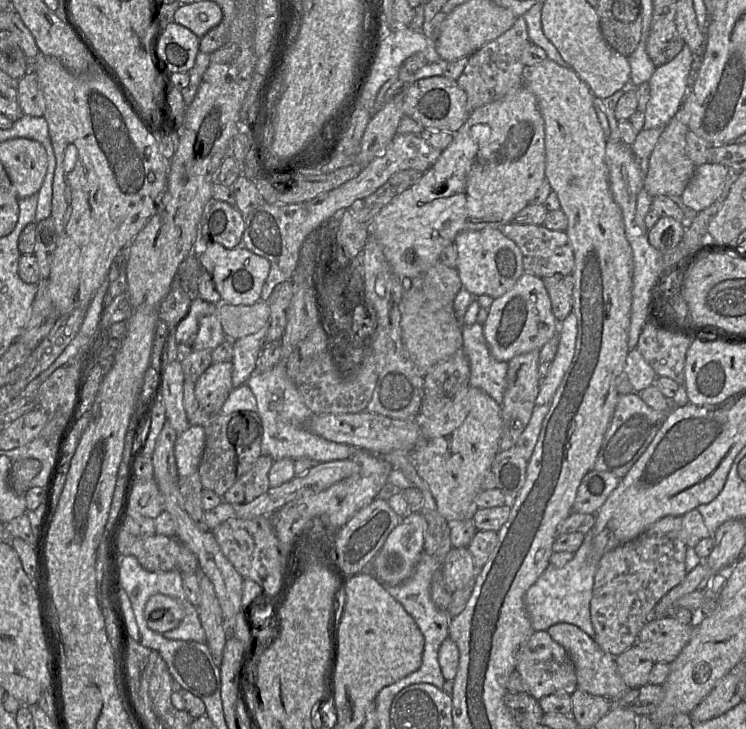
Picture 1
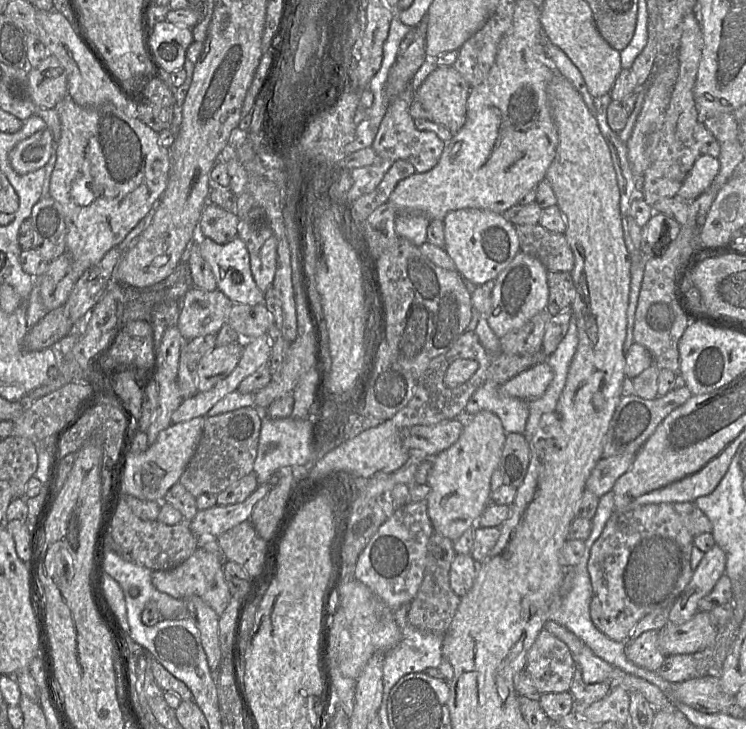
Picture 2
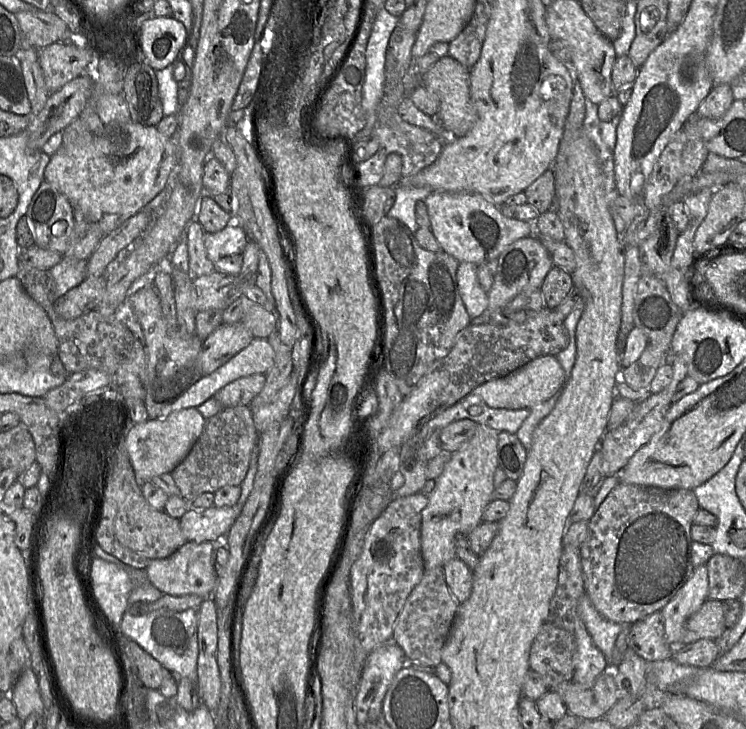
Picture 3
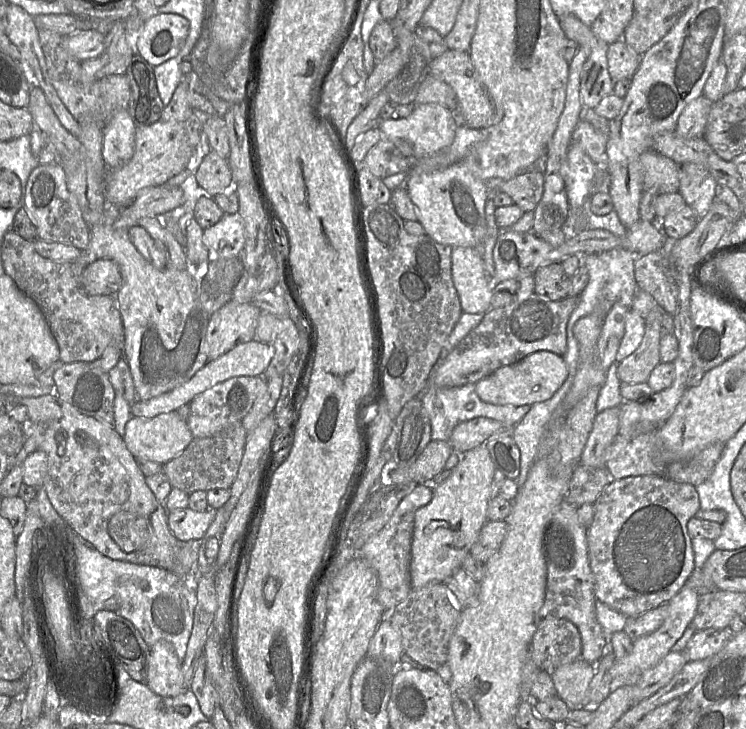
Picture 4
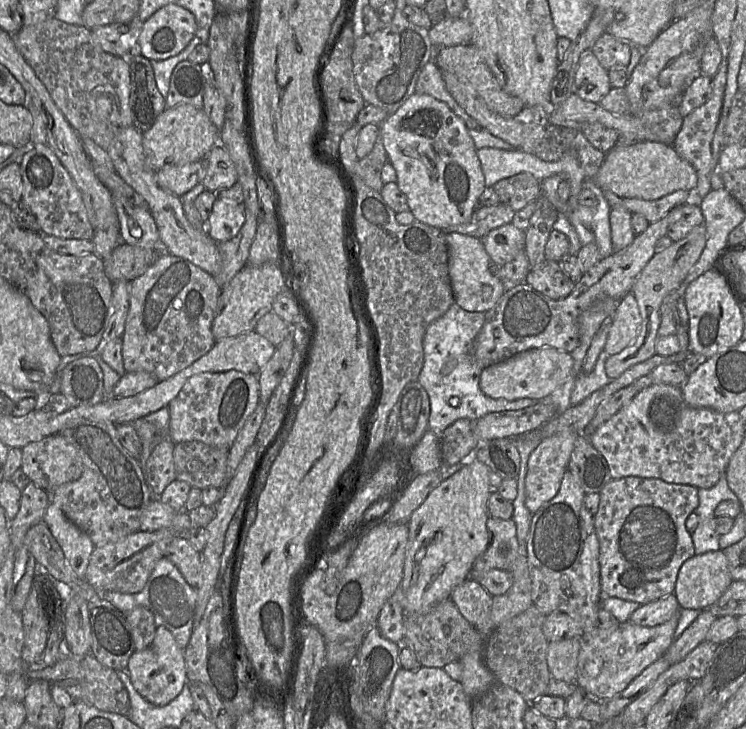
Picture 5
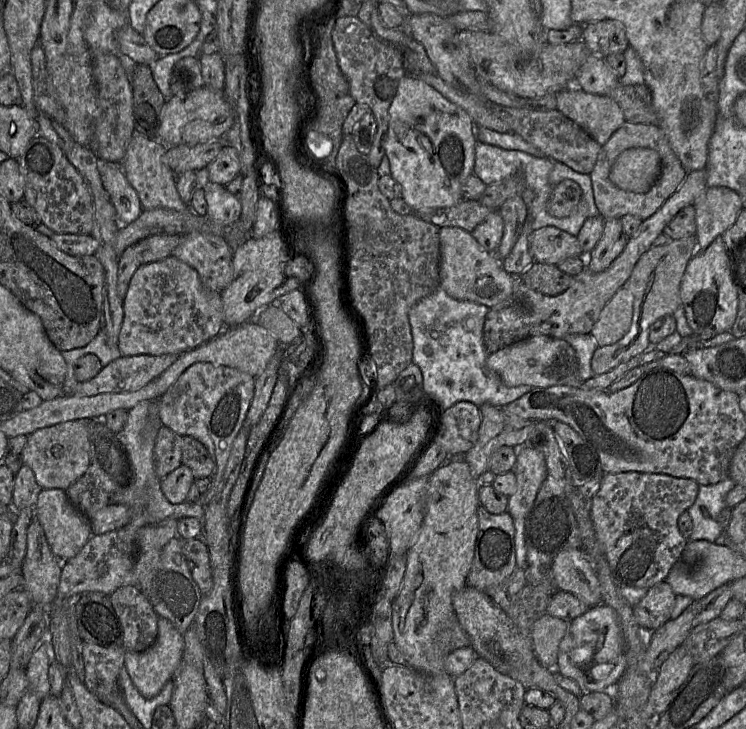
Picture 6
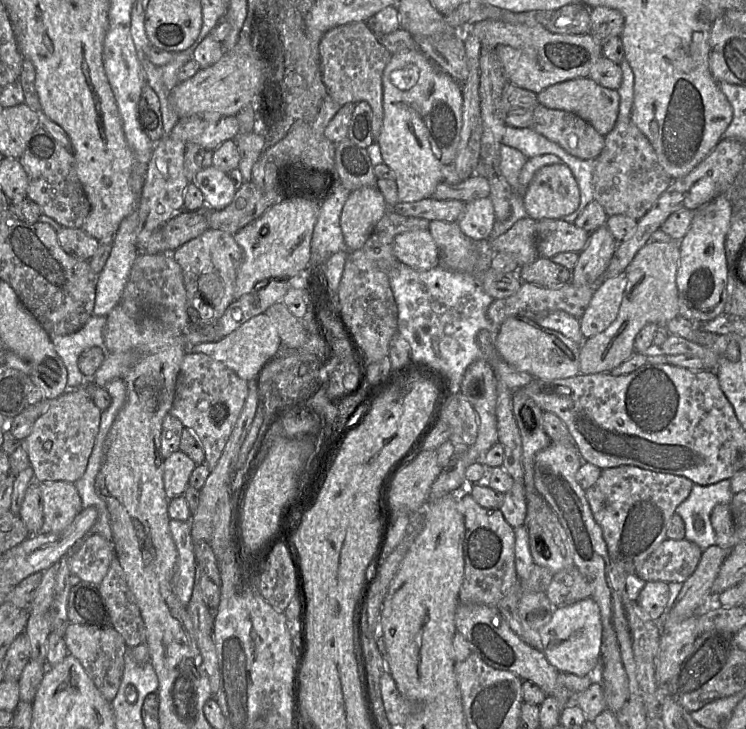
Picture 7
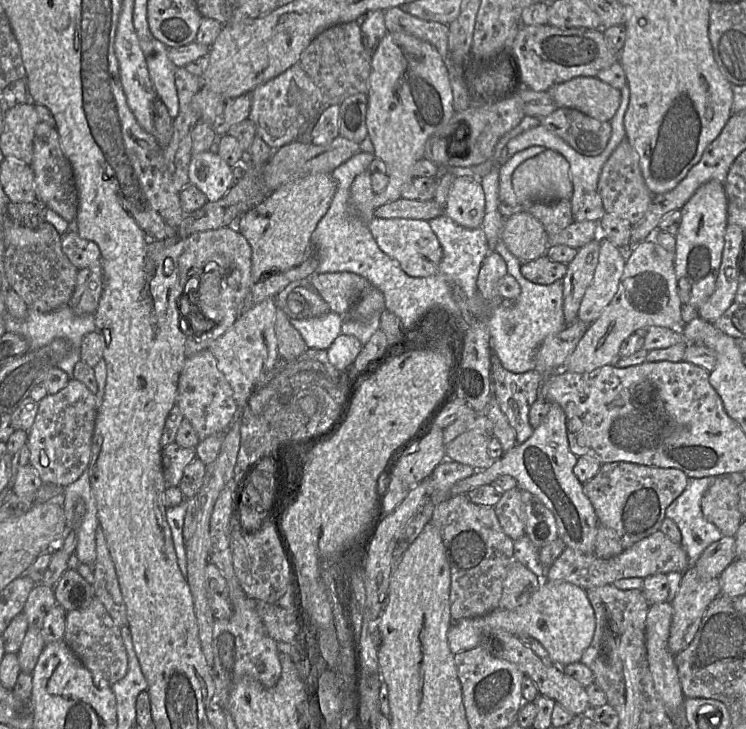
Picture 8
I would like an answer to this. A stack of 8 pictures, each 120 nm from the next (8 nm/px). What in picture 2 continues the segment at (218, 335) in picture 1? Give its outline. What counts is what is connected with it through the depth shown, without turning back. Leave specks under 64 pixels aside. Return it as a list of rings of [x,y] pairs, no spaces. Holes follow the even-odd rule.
[[[192,286],[180,301],[180,313],[177,327],[183,341],[190,341],[196,337],[214,334],[216,335],[222,325],[226,323],[233,302],[220,290],[206,291]]]

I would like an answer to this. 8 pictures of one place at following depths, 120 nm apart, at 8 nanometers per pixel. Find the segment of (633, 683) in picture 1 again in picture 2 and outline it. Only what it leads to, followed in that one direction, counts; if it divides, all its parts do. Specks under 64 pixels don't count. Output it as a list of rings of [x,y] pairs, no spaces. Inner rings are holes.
[[[650,630],[629,642],[625,647],[627,658],[635,665],[657,672],[668,656],[659,644],[659,630]]]

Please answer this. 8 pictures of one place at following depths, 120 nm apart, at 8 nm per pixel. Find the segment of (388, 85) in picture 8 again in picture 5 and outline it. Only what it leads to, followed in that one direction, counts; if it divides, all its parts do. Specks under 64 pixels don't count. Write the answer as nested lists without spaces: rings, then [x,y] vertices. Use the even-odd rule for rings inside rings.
[[[415,92],[392,115],[380,124],[384,149],[396,170],[397,185],[405,195],[416,220],[443,230],[452,225],[468,223],[479,207],[478,199],[485,189],[485,180],[477,149],[465,122],[444,102],[427,94]]]

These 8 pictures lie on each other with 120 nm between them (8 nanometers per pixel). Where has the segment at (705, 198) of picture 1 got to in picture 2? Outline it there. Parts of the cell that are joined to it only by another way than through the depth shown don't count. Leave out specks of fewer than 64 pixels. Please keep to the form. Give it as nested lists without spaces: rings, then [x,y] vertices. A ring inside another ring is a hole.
[[[707,154],[700,155],[686,176],[677,194],[678,197],[686,201],[696,199],[710,188],[719,170],[718,158]]]

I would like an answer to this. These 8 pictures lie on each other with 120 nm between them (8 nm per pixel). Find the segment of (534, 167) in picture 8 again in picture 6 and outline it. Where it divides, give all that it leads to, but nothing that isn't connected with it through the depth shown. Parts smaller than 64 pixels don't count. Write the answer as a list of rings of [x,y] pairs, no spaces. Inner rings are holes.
[[[564,179],[553,186],[546,210],[551,216],[566,217],[576,210],[582,195],[582,189],[575,181]]]

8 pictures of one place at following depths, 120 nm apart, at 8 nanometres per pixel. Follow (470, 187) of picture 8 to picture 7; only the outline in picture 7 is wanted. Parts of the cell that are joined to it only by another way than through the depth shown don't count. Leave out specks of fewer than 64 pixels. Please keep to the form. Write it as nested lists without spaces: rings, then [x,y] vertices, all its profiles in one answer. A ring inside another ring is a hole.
[[[489,197],[466,202],[465,210],[456,222],[461,231],[472,240],[489,239],[496,221]]]

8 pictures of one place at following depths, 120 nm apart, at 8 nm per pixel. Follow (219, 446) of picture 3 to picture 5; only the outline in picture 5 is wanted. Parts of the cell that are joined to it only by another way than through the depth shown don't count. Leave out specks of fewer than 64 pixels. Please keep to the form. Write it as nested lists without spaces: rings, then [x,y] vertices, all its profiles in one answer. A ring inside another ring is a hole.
[[[200,441],[177,443],[173,451],[176,479],[201,490],[208,486],[224,489],[228,455],[229,448],[217,448]]]

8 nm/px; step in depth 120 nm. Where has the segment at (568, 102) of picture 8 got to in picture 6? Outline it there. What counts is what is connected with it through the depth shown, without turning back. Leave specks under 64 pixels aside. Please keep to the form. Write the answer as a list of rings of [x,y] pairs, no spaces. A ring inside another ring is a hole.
[[[564,88],[555,93],[556,109],[604,145],[625,122],[620,106],[609,95]]]

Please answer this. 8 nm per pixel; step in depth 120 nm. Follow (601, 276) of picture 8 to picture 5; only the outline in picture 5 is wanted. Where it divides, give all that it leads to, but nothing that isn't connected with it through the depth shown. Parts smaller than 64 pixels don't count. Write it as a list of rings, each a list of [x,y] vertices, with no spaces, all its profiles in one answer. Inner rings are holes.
[[[626,293],[618,302],[612,314],[612,323],[604,351],[615,355],[631,345],[636,339],[642,317],[634,295]]]

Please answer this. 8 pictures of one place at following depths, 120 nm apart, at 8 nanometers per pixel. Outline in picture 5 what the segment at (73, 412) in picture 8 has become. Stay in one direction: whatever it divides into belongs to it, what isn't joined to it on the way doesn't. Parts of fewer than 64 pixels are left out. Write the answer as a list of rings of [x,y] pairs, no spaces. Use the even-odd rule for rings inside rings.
[[[59,433],[31,442],[21,450],[20,468],[31,482],[45,491],[75,481],[83,472],[76,448]]]

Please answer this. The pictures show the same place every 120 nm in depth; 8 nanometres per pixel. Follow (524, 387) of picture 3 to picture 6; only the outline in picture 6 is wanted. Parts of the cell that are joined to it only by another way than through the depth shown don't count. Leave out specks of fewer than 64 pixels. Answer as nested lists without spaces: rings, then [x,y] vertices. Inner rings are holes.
[[[545,335],[528,337],[489,354],[487,367],[508,387],[581,386],[582,384],[579,381],[578,359],[572,346],[565,339]]]

